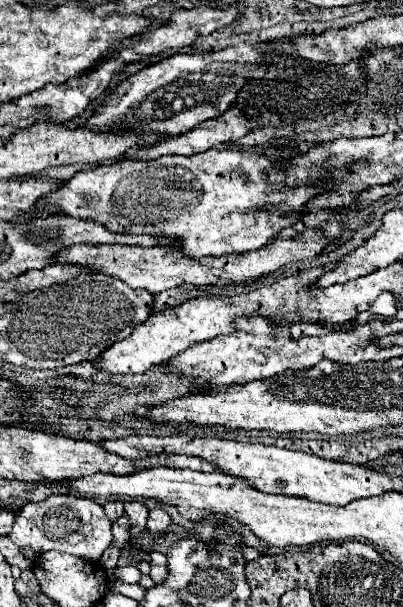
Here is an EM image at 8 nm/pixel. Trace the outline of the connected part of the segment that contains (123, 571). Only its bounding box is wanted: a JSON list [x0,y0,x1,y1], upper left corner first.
[112,566,142,582]

